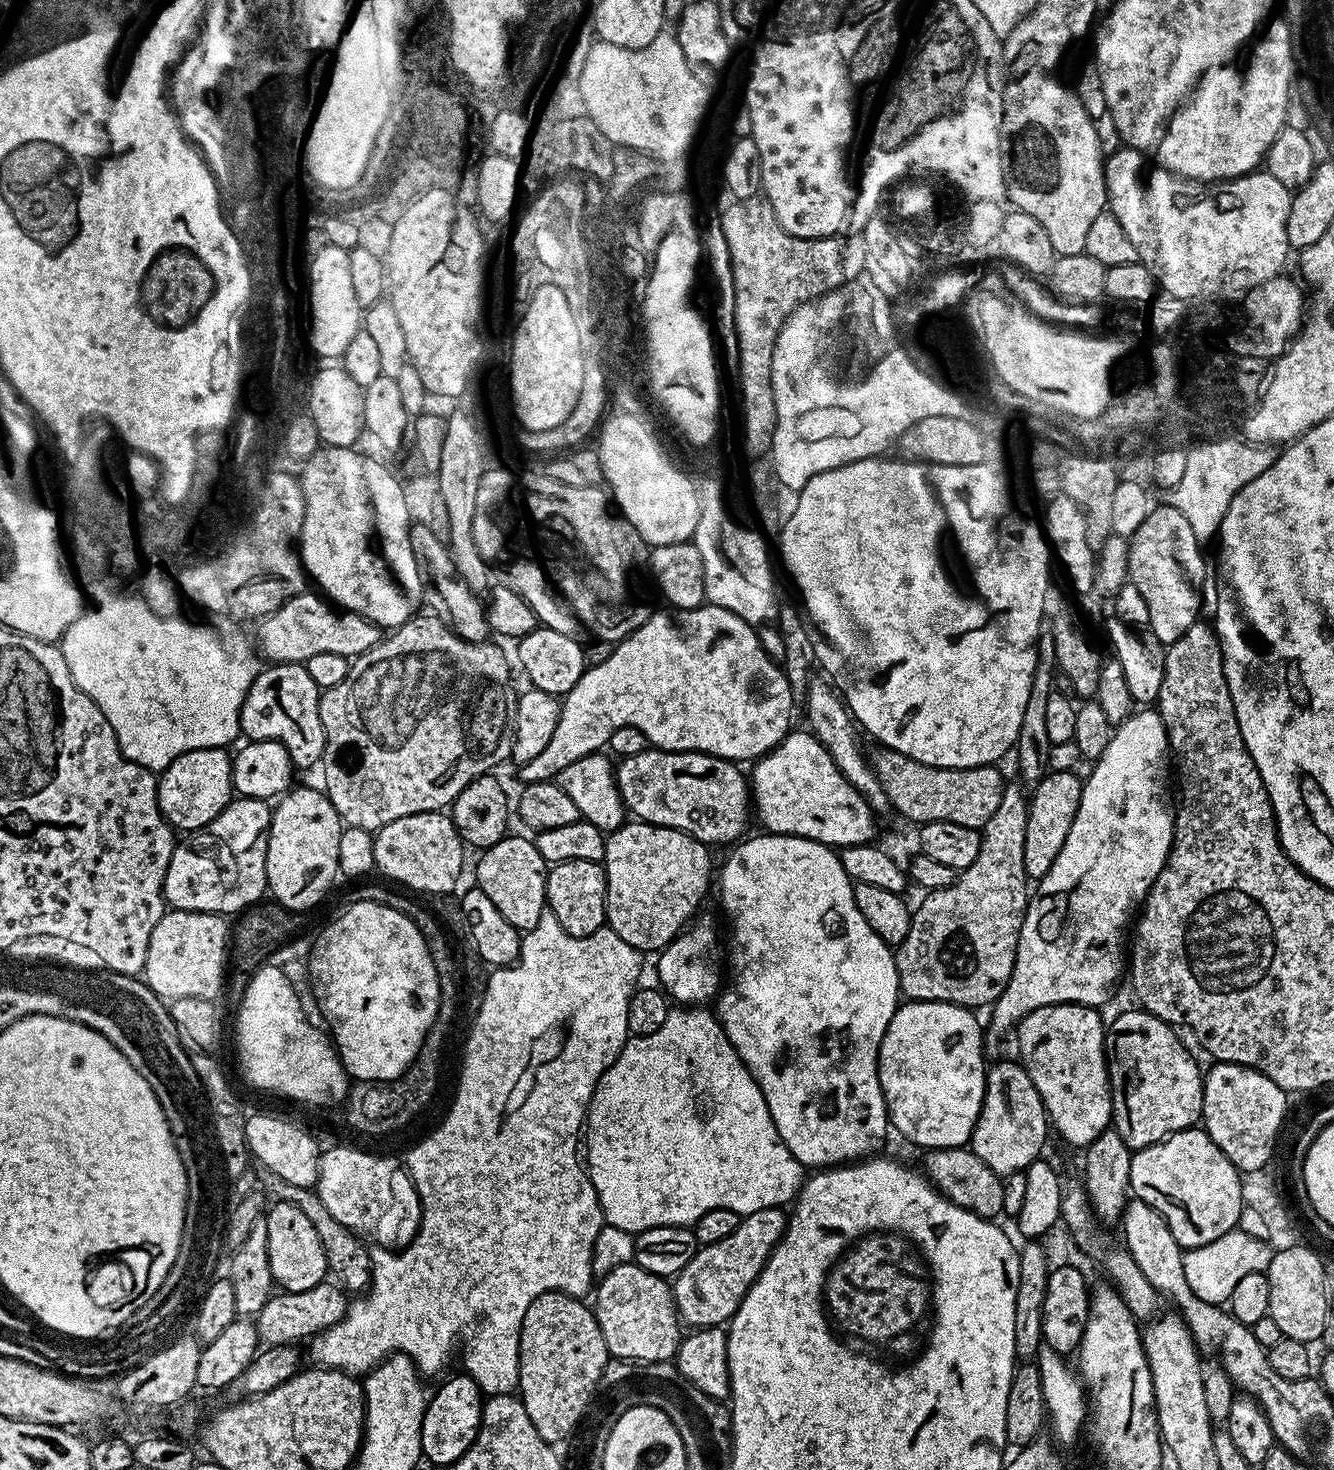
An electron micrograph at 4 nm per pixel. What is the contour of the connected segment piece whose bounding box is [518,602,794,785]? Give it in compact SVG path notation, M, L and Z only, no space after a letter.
M703 603L699 608L691 608L685 612L679 610L663 610L664 612L653 611L649 615L648 621L624 637L609 651L608 657L601 664L589 667L578 678L576 685L568 691L568 695L563 697L560 705L560 717L554 726L554 734L550 734L550 742L546 742L542 754L538 754L538 758L534 758L530 762L519 765L518 772L524 779L525 785L537 784L543 780L555 781L558 773L566 766L570 766L570 762L574 762L578 758L588 756L591 752L600 752L608 743L608 733L622 725L636 728L644 735L645 741L649 745L664 749L665 752L705 752L711 756L717 756L723 760L731 760L733 762L741 762L740 760L748 760L747 762L755 762L761 756L780 745L781 740L788 735L790 725L788 725L788 711L792 708L794 697L792 688L788 684L788 679L784 676L784 669L779 663L776 664L770 657L764 653L764 648L760 645L760 640L756 637L757 629L753 625L747 624L742 618L738 618L738 614L730 614L730 610L722 610L718 606L710 603Z

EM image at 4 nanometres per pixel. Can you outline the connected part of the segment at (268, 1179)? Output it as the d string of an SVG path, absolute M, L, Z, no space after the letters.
M253 1157L249 1161L250 1176L258 1182L257 1187L263 1192L265 1197L275 1200L277 1203L294 1205L302 1214L306 1215L314 1225L314 1230L318 1233L319 1241L322 1242L323 1252L326 1254L329 1273L337 1280L337 1283L349 1293L360 1294L367 1291L372 1281L372 1257L369 1247L355 1233L342 1226L326 1206L322 1205L322 1200L317 1195L315 1189L294 1186L293 1183L286 1182L274 1171L269 1170L263 1162Z

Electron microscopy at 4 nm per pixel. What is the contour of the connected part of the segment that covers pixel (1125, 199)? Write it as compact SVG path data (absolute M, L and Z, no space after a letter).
M1124 146L1121 149L1113 156L1111 153L1106 160L1108 208L1138 246L1141 257L1151 256L1151 265L1157 272L1162 288L1169 287L1172 292L1189 296L1192 292L1200 292L1200 288L1208 288L1208 284L1212 284L1212 280L1219 280L1228 268L1232 268L1232 264L1236 264L1236 256L1244 256L1244 252L1252 248L1252 240L1260 240L1260 236L1280 236L1285 256L1291 257L1291 227L1284 216L1292 214L1294 194L1266 170L1257 170L1234 180L1205 184L1159 166L1148 166L1147 157L1136 148Z

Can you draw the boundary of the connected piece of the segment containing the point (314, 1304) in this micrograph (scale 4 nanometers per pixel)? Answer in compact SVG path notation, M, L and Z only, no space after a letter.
M325 1282L318 1286L310 1286L310 1290L297 1292L277 1291L262 1310L256 1313L254 1323L256 1333L260 1335L260 1343L264 1346L278 1344L299 1345L299 1340L307 1341L320 1332L334 1326L348 1313L350 1300L335 1283Z

